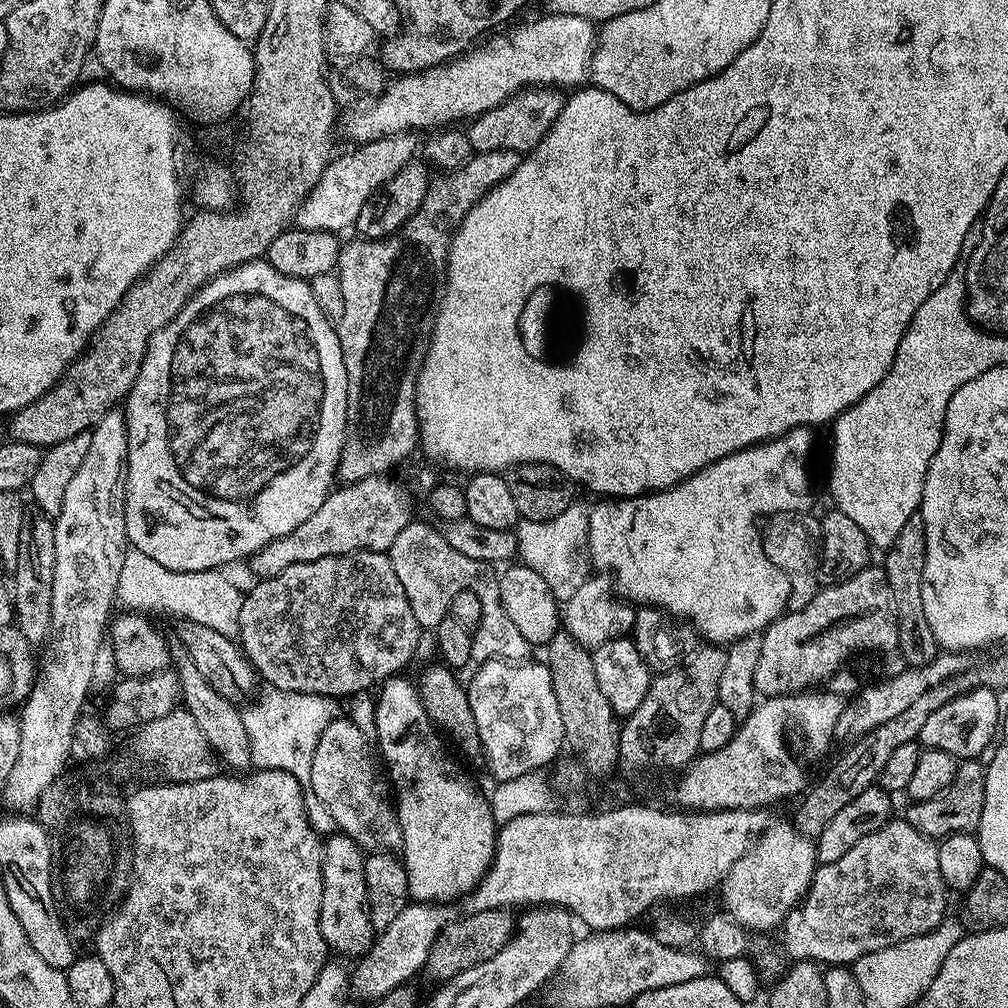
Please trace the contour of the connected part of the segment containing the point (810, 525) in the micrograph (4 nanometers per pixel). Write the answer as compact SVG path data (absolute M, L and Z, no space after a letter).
M777 512L763 525L764 553L790 578L792 592L788 595L787 611L802 610L816 597L822 587L820 578L820 520L803 512Z

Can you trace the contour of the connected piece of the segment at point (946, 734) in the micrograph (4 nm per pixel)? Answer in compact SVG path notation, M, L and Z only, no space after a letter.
M976 688L973 692L963 692L950 702L938 706L926 723L922 725L919 743L924 748L942 750L955 756L957 761L975 760L983 751L991 749L998 736L1000 721L1000 699L997 693L988 688Z

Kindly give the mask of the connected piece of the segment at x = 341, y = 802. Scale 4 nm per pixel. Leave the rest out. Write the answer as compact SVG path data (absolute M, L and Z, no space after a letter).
M337 718L326 726L317 749L314 750L314 760L311 763L311 778L308 781L309 789L324 804L327 815L333 825L345 836L354 840L365 850L399 851L403 847L401 838L401 824L398 822L394 803L394 794L391 790L391 781L387 776L387 769L375 743L362 732L354 723Z

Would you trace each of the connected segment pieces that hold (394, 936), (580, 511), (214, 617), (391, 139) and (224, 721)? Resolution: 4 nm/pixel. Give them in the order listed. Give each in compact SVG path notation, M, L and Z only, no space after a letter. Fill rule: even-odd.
M410 902L373 939L372 949L359 957L360 964L351 971L350 988L361 1001L375 1002L381 1000L390 990L399 984L408 984L411 976L421 975L424 972L424 963L434 946L436 936L450 923L448 904L421 904Z
M573 502L569 508L562 510L562 514L558 514L558 518L550 518L546 522L521 519L514 529L519 559L530 570L542 574L554 598L561 602L568 600L570 594L582 586L590 572L590 564L586 559L589 511L589 505Z
M129 547L126 558L122 558L122 574L118 578L116 587L117 601L122 605L130 603L131 600L160 602L168 596L192 596L192 616L196 616L194 622L219 628L231 637L239 633L238 618L244 596L236 589L236 584L230 577L223 576L225 573L215 568L201 572L177 572L176 584L172 584L172 580L167 579L172 573L174 570L166 570L166 566L158 566L154 558L146 558L142 550ZM168 584L172 584L172 588L168 588ZM196 596L208 596L208 600L196 600ZM200 604L204 604L204 608L200 608Z
M399 132L353 147L353 152L329 160L326 170L322 170L322 178L318 178L308 197L296 209L295 227L337 234L343 233L343 228L351 229L362 214L362 206L366 206L407 164L413 163L415 156L412 155L418 152L416 138L413 133Z
M174 632L165 635L167 642L168 658L173 671L179 678L182 706L190 714L198 728L205 734L206 740L210 742L213 752L217 757L232 770L244 770L251 765L252 755L249 750L249 739L246 733L245 723L242 722L239 707L222 695L219 695L210 682L199 673L198 666L191 658L185 643Z

